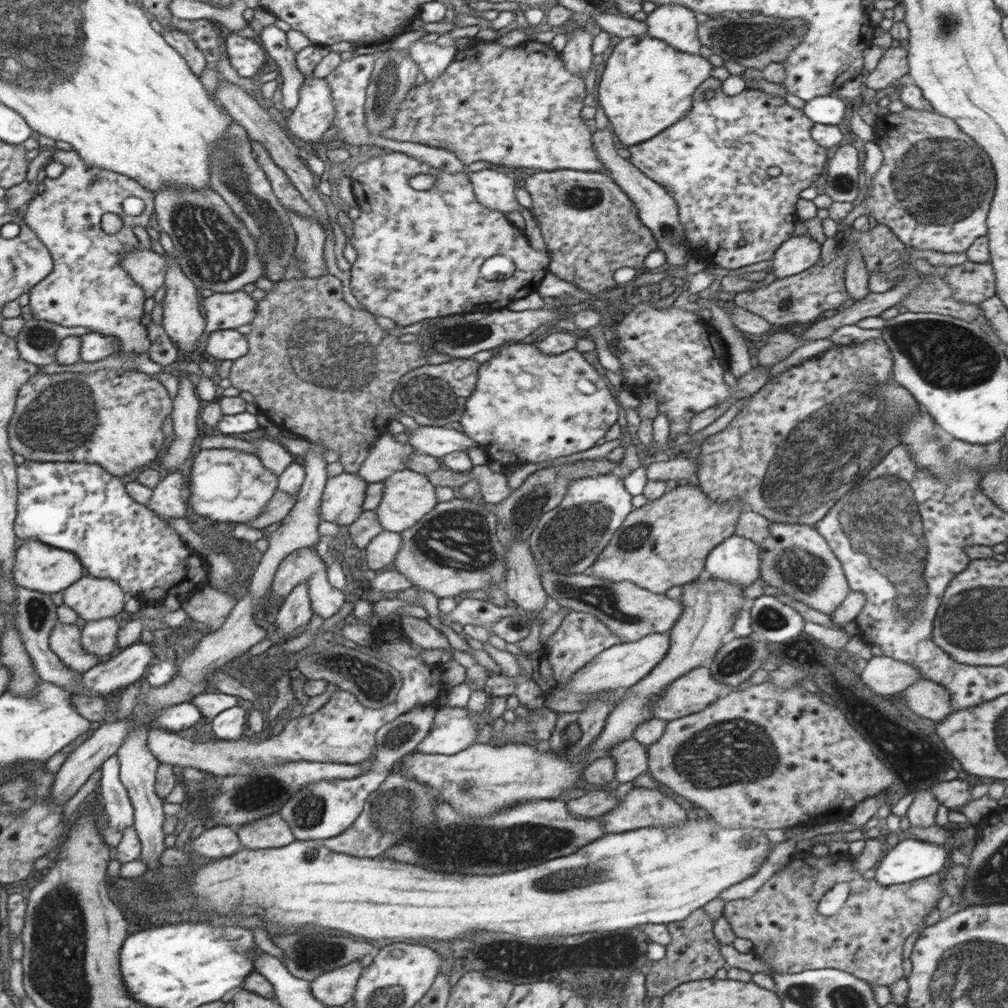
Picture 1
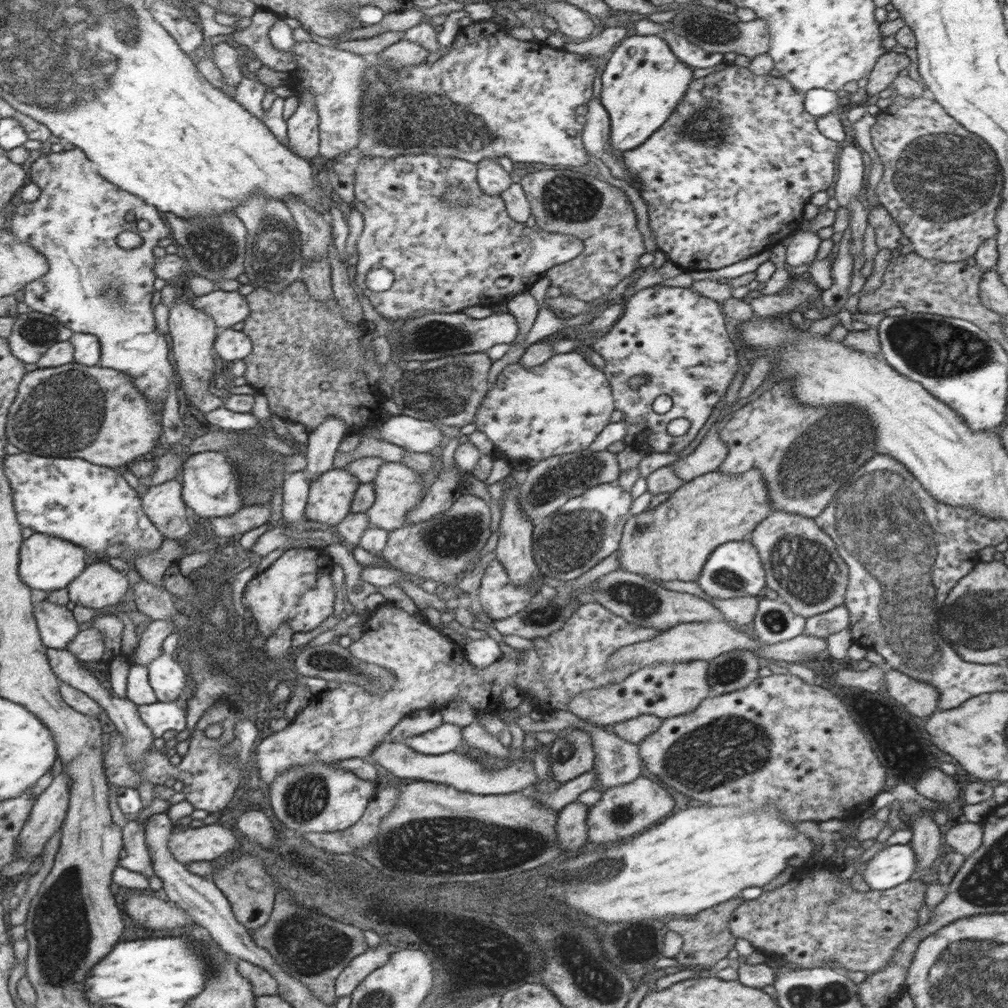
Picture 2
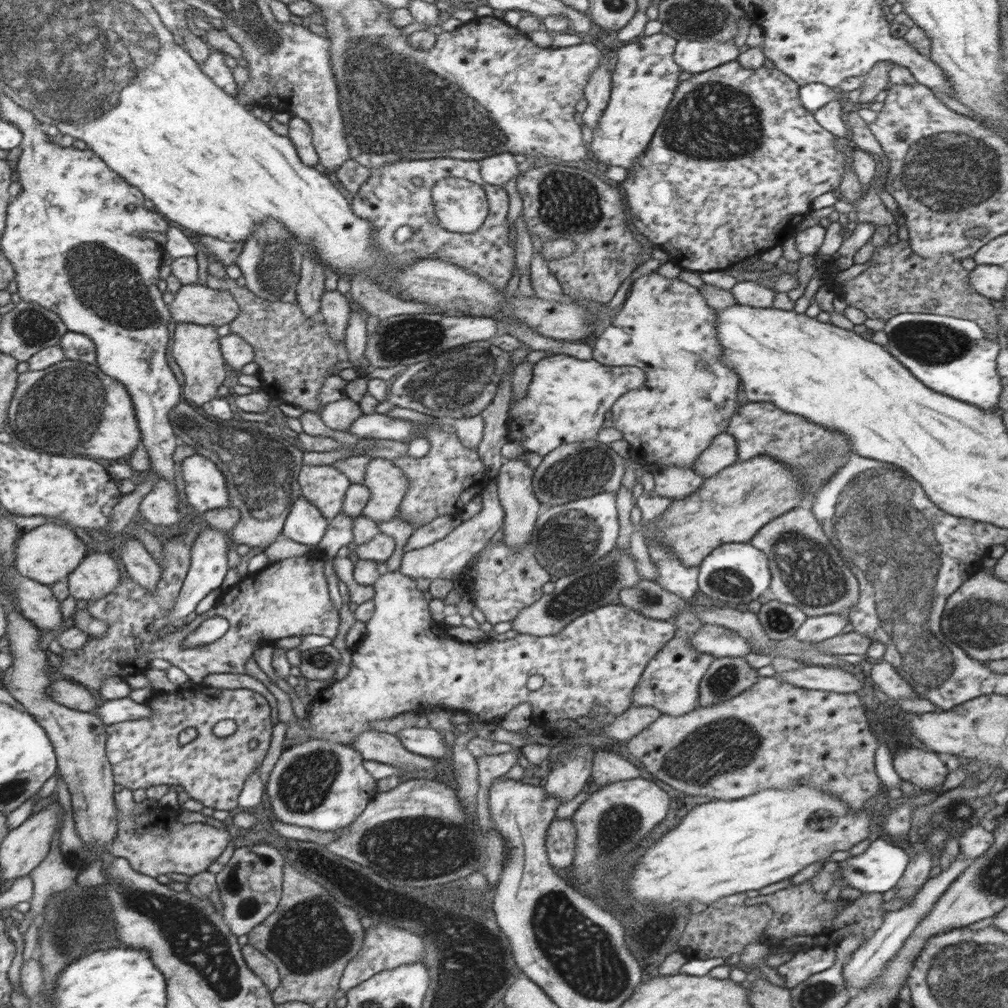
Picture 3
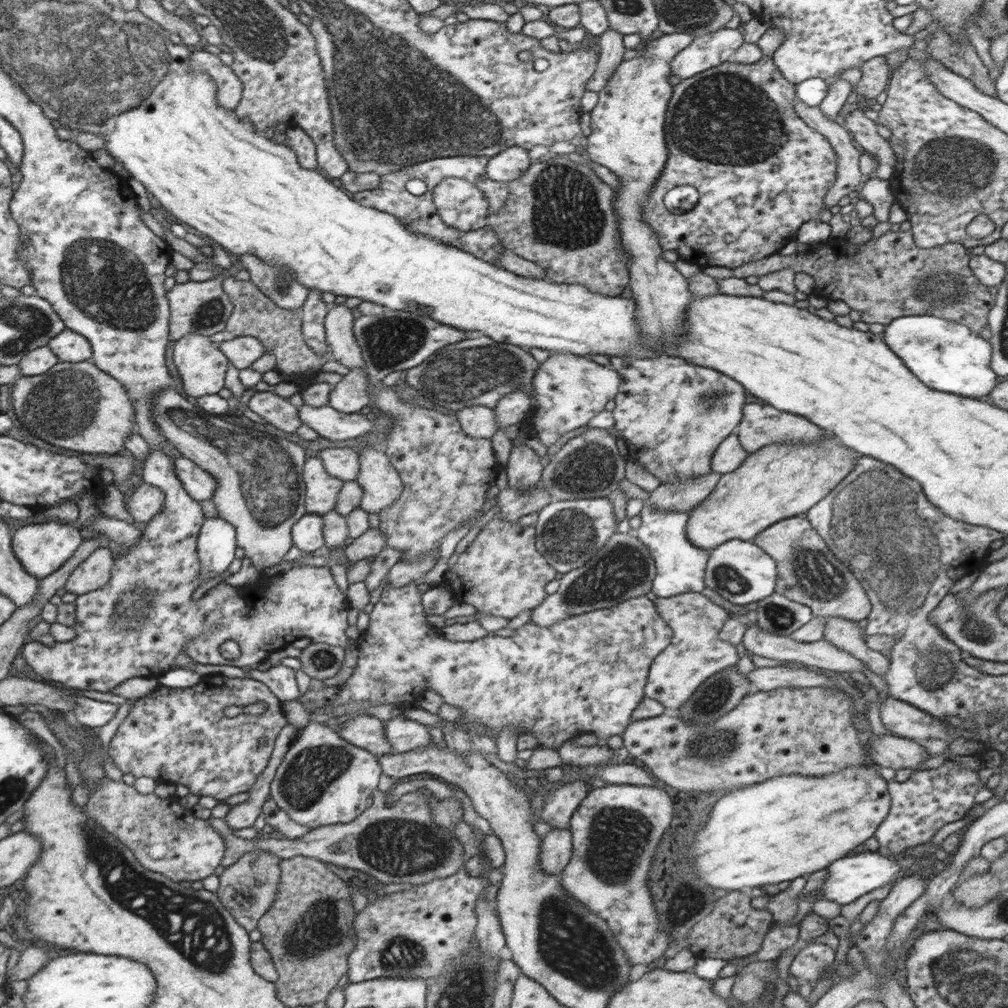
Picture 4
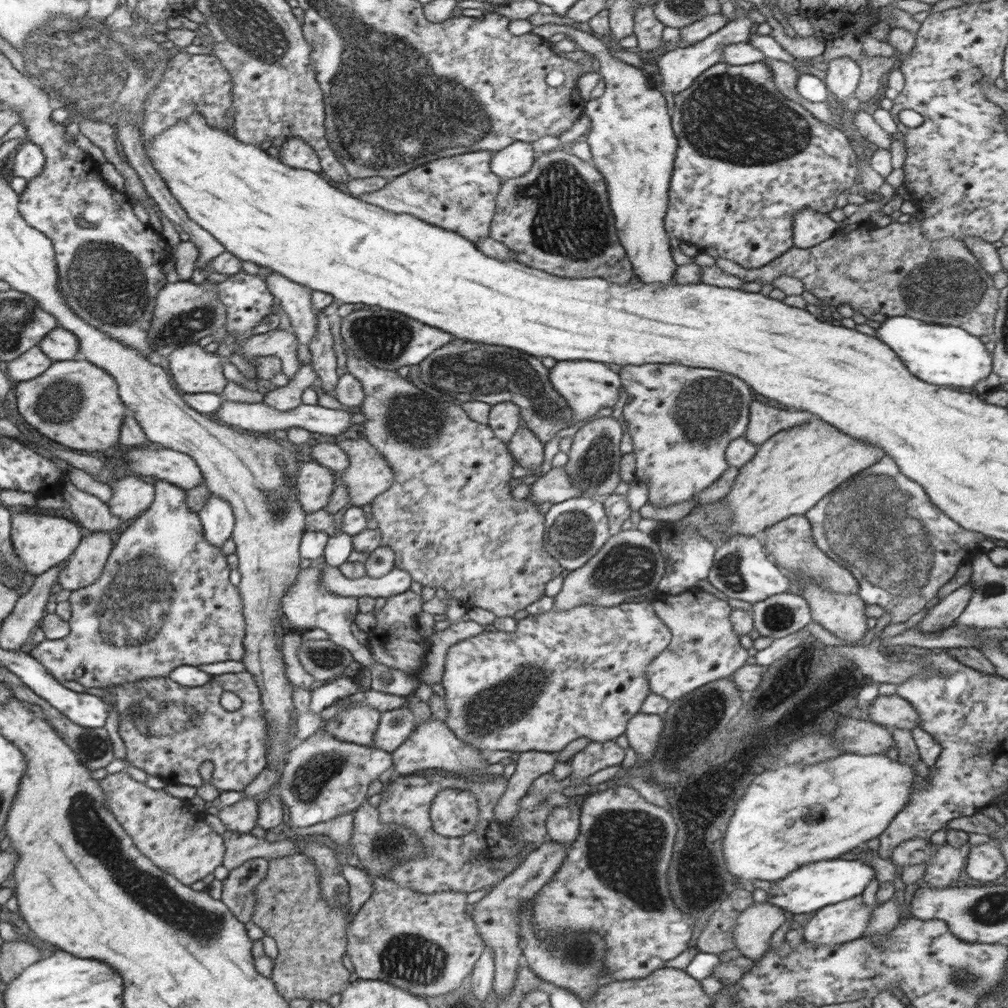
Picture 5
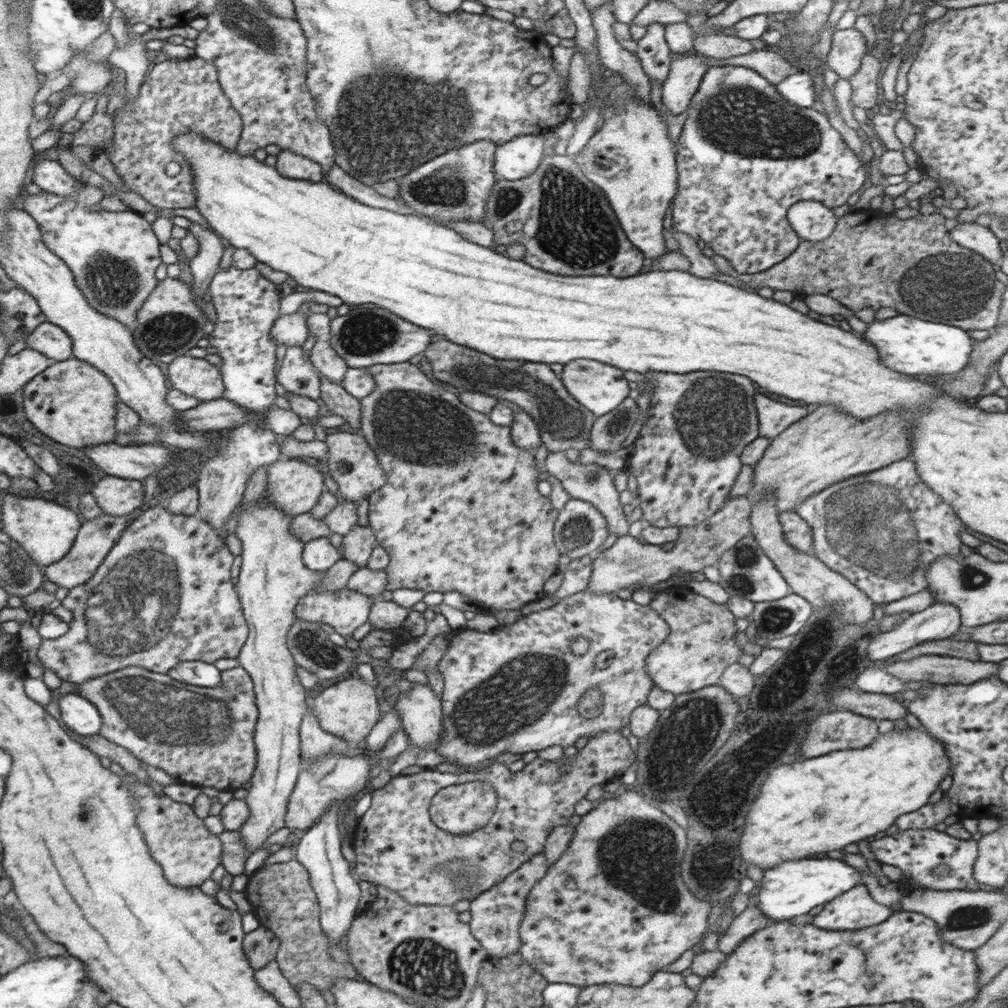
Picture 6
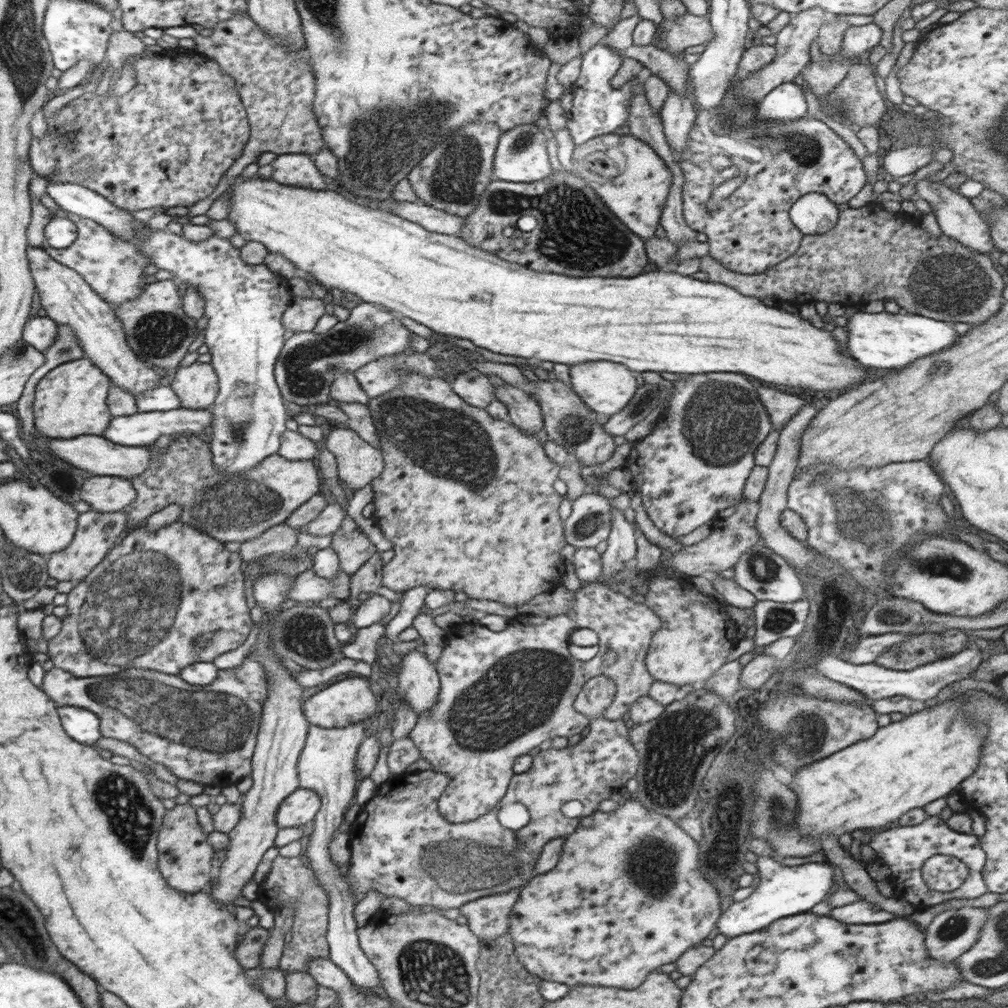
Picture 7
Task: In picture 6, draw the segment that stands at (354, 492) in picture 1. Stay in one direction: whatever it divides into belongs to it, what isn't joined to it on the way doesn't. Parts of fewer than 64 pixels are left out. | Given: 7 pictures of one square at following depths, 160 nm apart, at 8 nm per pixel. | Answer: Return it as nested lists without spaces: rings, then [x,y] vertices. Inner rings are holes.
[[[299,459],[268,465],[266,498],[294,518],[310,512],[324,490],[319,468]]]

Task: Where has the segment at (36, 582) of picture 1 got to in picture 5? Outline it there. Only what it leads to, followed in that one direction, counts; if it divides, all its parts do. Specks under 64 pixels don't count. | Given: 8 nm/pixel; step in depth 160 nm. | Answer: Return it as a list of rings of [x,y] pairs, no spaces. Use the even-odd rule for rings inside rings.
[[[11,514],[11,543],[14,554],[22,562],[22,568],[29,578],[48,572],[53,566],[68,560],[81,544],[82,530],[78,524],[56,518],[56,516],[38,516],[38,514]]]

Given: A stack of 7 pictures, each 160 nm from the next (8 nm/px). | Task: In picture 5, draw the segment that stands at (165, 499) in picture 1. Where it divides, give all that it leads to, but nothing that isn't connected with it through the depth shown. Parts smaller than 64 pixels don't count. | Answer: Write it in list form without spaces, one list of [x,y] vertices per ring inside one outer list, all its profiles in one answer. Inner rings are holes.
[[[132,474],[120,475],[110,486],[113,493],[107,504],[123,522],[138,519],[156,500],[156,486]]]

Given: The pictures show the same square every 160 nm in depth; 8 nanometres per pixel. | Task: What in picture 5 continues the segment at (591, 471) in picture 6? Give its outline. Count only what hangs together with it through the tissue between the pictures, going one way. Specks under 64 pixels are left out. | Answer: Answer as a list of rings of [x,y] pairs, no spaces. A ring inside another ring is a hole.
[[[553,468],[546,474],[531,479],[531,489],[527,498],[532,502],[553,504],[574,498],[586,496],[585,492],[571,483],[564,468]]]

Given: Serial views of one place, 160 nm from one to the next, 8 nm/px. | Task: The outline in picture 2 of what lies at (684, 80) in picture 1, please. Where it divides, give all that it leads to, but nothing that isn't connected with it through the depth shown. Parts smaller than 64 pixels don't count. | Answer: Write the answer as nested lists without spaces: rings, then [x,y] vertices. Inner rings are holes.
[[[633,32],[618,46],[615,46],[609,52],[609,60],[602,72],[602,90],[599,98],[611,120],[610,142],[612,148],[624,152],[634,150],[646,142],[646,139],[650,138],[650,135],[654,134],[668,120],[678,103],[681,102],[694,79],[692,71],[691,66],[684,64],[672,53],[668,43],[660,35],[639,36]]]

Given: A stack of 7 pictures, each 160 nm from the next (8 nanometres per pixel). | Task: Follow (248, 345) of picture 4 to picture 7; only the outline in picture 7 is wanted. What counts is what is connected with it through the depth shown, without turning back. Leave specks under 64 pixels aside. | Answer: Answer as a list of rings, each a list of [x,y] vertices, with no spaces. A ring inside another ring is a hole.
[[[293,295],[281,318],[283,327],[292,332],[310,332],[318,319],[329,312],[329,301],[311,297]]]

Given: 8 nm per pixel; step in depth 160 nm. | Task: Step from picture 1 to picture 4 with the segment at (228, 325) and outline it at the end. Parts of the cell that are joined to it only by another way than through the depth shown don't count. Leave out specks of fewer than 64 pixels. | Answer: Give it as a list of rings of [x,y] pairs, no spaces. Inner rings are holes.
[[[214,276],[204,282],[189,280],[182,284],[176,284],[169,292],[169,301],[172,311],[170,338],[175,342],[190,333],[212,336],[216,332],[222,332],[226,329],[229,316],[233,313],[233,303],[222,290],[221,277]]]

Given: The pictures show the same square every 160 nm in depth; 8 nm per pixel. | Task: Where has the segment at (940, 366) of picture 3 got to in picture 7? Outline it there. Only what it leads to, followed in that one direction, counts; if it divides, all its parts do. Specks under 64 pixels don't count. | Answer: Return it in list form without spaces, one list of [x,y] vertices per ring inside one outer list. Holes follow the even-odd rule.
[[[857,311],[848,322],[848,352],[865,368],[892,368],[898,370],[913,364],[922,357],[945,350],[953,345],[959,334],[951,323],[938,319],[901,312],[897,314],[882,311],[866,313]]]

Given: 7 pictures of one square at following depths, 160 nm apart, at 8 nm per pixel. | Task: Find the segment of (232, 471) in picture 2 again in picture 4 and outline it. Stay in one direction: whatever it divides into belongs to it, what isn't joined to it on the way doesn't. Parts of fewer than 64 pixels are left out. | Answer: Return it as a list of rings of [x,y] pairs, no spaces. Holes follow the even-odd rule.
[[[184,456],[173,460],[177,477],[196,501],[210,501],[217,492],[217,479],[209,471],[198,467],[192,460]]]

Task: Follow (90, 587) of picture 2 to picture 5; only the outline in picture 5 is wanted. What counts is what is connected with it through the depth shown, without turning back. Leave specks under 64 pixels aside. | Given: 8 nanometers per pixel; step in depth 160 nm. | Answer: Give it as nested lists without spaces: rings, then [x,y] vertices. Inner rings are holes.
[[[98,531],[86,534],[58,575],[57,583],[62,588],[77,591],[93,585],[102,576],[113,552],[110,533]]]

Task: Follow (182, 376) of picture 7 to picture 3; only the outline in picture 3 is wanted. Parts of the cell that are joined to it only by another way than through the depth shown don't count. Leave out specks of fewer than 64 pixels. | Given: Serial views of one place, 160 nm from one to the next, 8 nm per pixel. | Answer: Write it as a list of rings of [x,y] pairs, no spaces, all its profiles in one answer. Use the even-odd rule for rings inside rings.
[[[175,323],[173,353],[178,366],[184,374],[184,399],[194,406],[204,405],[218,396],[218,386],[226,378],[224,359],[218,348],[218,334],[216,327],[212,325],[201,325],[194,323]]]

